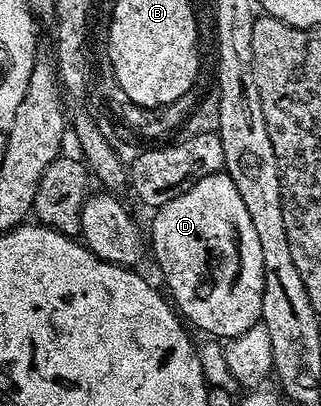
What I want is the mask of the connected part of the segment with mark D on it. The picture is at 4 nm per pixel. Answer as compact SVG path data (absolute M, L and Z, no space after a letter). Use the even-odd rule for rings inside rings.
M224 171L217 172L195 182L183 194L156 209L152 216L153 256L161 267L161 276L169 287L168 295L176 311L190 325L193 323L195 327L202 328L209 332L205 334L213 338L232 338L258 324L263 298L263 249L259 246L259 234L255 234L255 225L247 214L247 206L243 206L243 198L239 198L239 190L235 190L235 182L231 182ZM229 252L231 256L241 258L241 264L235 264L237 260L231 260L231 270L237 268L237 276L229 276Z

